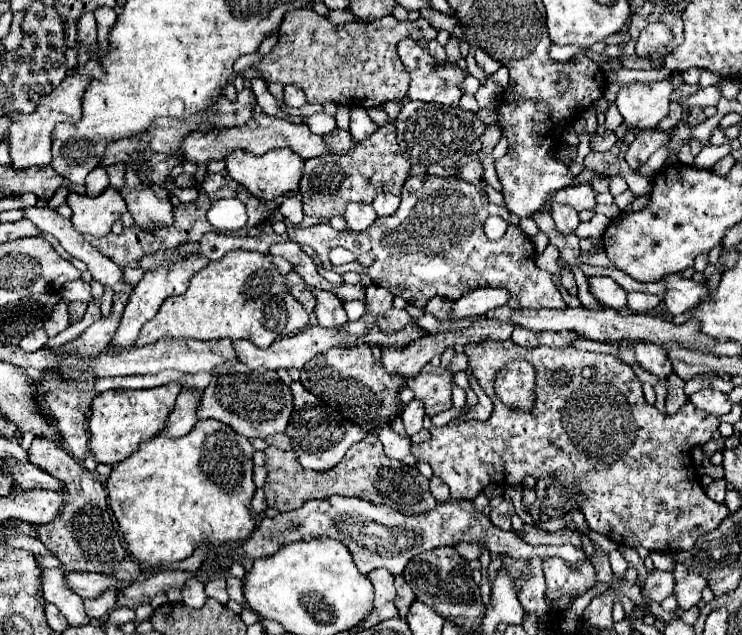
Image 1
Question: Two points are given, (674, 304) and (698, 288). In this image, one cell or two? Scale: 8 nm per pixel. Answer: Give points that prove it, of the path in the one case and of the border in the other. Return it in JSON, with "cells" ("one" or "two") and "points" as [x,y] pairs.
{"cells":"one","points":[[687,301]]}

